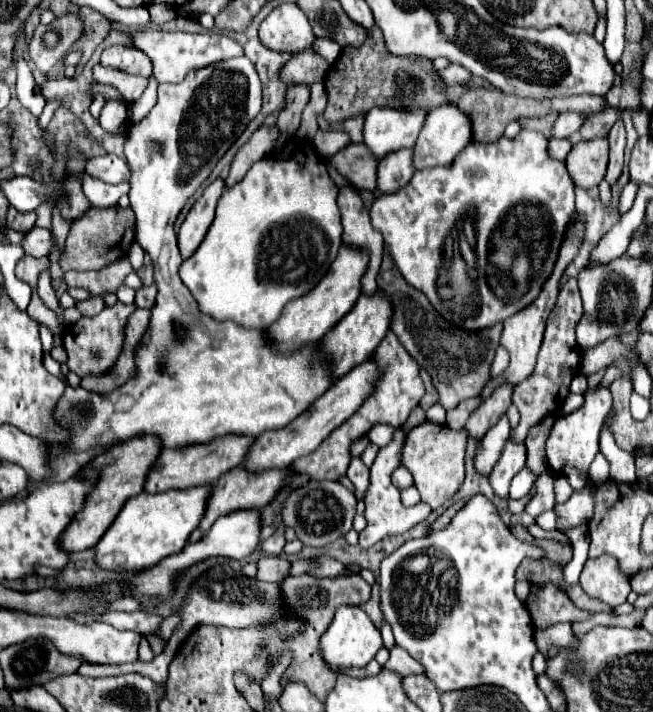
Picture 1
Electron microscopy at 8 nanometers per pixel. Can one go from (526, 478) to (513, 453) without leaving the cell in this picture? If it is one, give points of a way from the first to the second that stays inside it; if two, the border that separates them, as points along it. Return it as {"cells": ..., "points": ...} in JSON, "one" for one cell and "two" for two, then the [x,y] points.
{"cells":"two","points":[[509,499],[509,489],[511,481],[514,478],[514,476],[516,476],[516,474],[518,474],[525,466]]}

